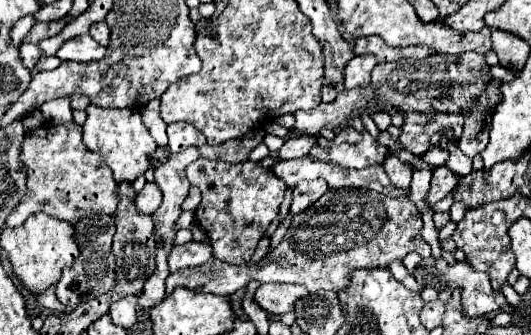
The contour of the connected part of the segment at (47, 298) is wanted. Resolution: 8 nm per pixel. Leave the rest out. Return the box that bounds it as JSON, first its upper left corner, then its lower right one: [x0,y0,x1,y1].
[36,284,66,315]

